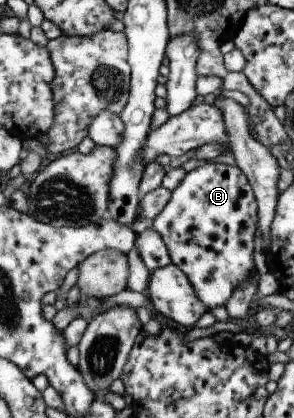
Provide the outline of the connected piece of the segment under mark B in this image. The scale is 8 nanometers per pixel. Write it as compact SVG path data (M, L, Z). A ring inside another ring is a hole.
M209 162L187 172L181 184L172 190L171 200L150 225L163 238L172 263L185 272L191 286L195 288L197 298L210 311L217 306L225 306L239 284L247 282L251 274L258 274L253 260L257 222L258 204L243 171L237 166Z

